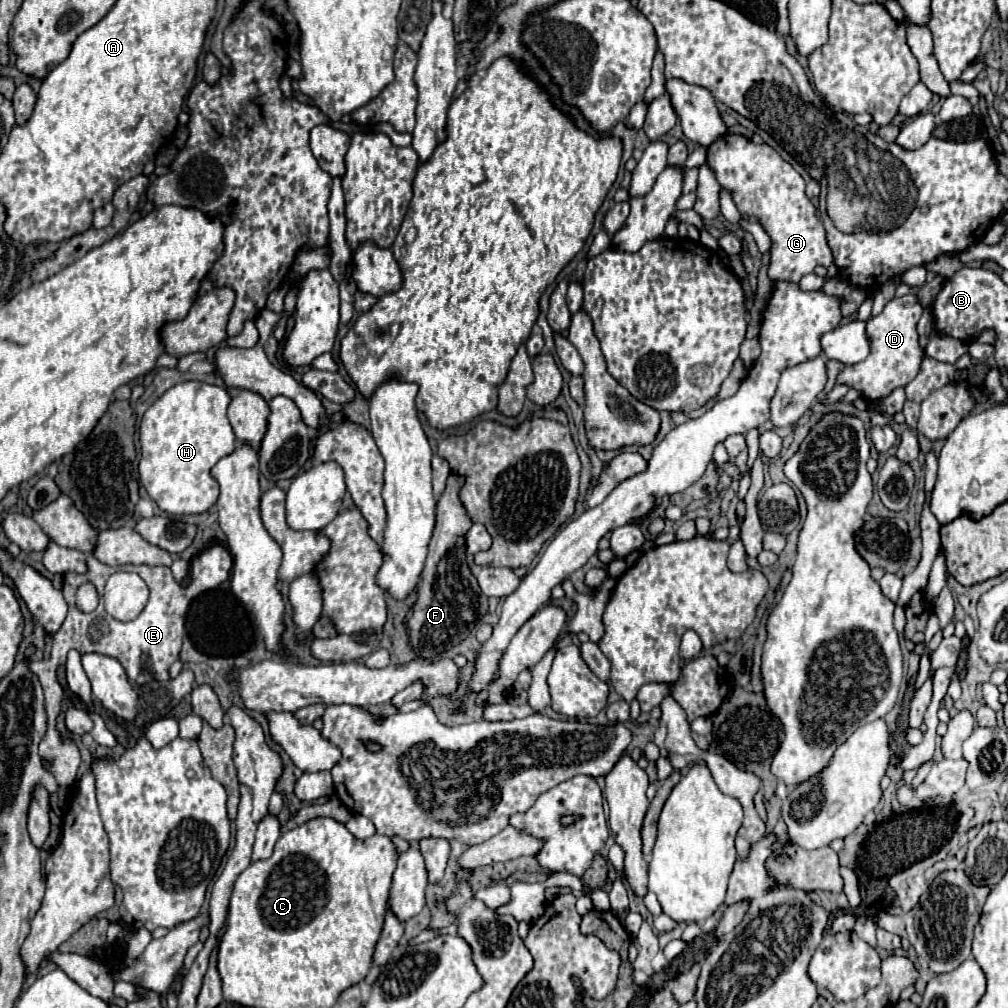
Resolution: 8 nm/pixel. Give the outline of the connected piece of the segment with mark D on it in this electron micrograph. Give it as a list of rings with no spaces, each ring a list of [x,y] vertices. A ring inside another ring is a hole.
[[[907,294],[903,298],[893,298],[887,302],[881,314],[867,320],[867,336],[871,352],[865,360],[845,366],[839,376],[837,384],[847,384],[849,388],[861,392],[863,400],[883,400],[889,396],[895,388],[905,388],[919,372],[921,360],[925,356],[923,348],[919,346],[919,334],[917,334],[917,322],[923,314],[923,306],[913,294]]]

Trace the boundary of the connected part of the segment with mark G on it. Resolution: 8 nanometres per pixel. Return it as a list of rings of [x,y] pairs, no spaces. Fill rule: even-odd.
[[[723,134],[719,140],[715,140],[707,148],[707,166],[715,172],[719,184],[733,194],[733,202],[737,204],[737,210],[742,215],[755,216],[761,222],[763,230],[769,234],[771,238],[769,278],[771,280],[797,282],[801,280],[801,276],[813,272],[815,266],[825,266],[825,268],[831,266],[833,256],[831,256],[831,248],[827,246],[825,228],[823,228],[823,222],[815,214],[815,206],[805,196],[805,180],[769,144],[755,144],[749,138],[739,136],[739,134]]]

